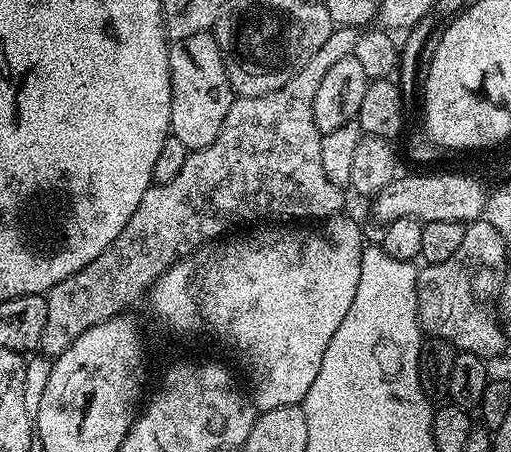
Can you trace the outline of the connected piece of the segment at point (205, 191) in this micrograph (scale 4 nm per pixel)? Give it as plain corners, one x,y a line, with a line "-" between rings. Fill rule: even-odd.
337,26
327,36
323,48
283,84
283,88
275,88
263,96
250,98
234,97
231,108
227,112
227,120
223,120
223,128
219,128
219,136
207,148
190,150
187,160
183,160
183,168
167,184
154,184
139,200
139,208
127,220
123,232
115,236
115,240
91,264
84,266
79,272
67,276
67,280
59,280
45,295
47,300
47,324
43,327
40,349
46,355
62,354
87,328
105,322
109,318
124,315
128,306
146,297
147,291
169,266
173,266
180,258
194,254
202,246
228,235
232,226
240,222
245,224
261,224
266,220
301,220
297,218
321,218
328,220
342,213
345,198
342,187
331,184
323,172
323,159
319,156
321,133
315,124
313,105
315,91
323,76
339,60
343,60
353,52
357,43
359,30
356,26

